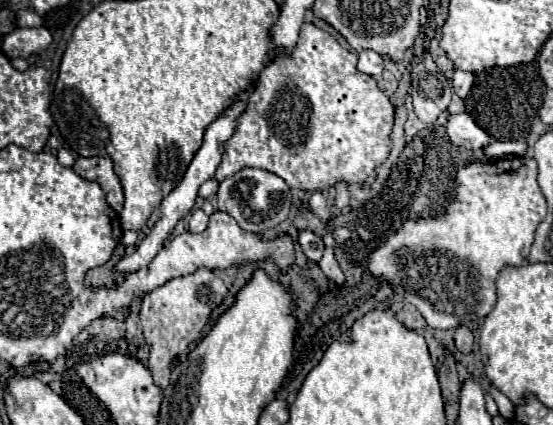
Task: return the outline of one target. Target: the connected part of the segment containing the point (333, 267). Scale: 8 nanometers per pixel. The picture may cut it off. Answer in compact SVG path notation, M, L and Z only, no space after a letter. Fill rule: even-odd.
M329 230L325 236L323 236L323 242L325 242L325 252L323 252L323 258L319 260L319 268L323 270L323 274L331 280L335 280L337 284L345 286L345 274L341 272L339 268L339 262L333 254L333 244L335 244L335 238L333 238L333 230Z

